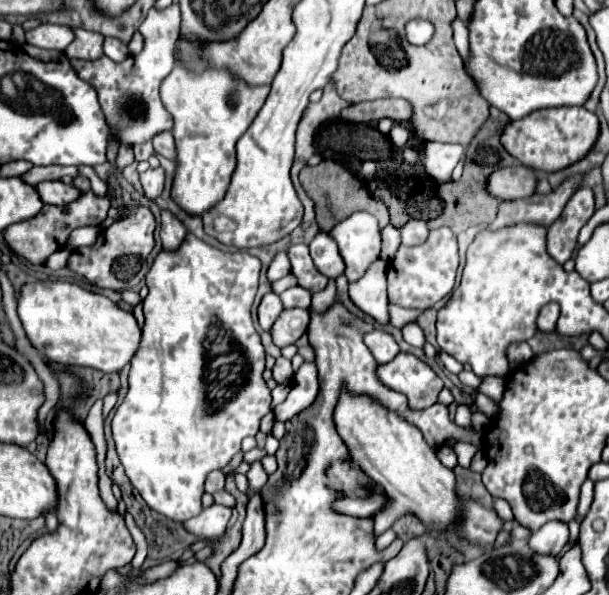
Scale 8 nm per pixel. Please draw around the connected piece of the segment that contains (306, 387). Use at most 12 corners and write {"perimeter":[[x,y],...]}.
{"perimeter":[[304,362],[288,398],[274,408],[286,422],[318,394],[316,364]]}

